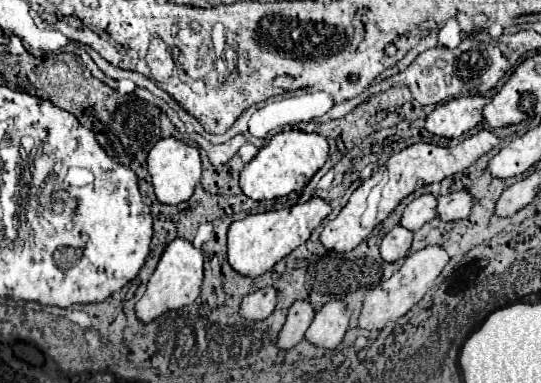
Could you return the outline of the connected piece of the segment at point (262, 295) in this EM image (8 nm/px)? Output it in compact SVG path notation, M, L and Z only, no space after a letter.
M265 287L265 289L259 289L255 293L249 293L241 301L239 315L243 315L243 319L263 321L273 313L275 303L277 303L277 291L271 287Z

